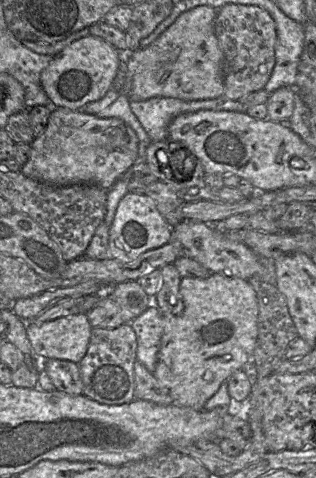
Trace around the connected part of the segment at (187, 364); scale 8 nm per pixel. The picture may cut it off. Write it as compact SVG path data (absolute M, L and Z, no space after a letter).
M212 273L207 278L181 278L180 295L184 304L182 313L163 317L164 332L153 375L170 391L173 404L204 410L205 403L218 391L220 385L253 359L258 335L257 295L247 280L222 273Z

